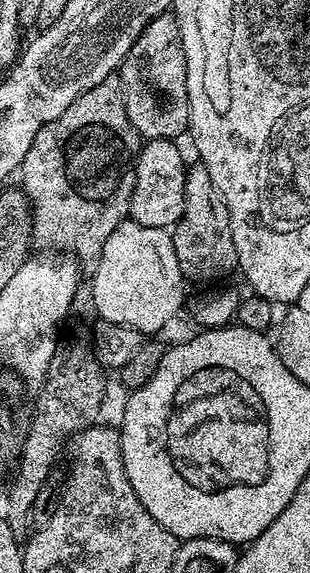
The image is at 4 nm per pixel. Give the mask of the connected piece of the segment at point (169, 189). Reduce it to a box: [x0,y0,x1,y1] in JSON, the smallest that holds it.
[128,138,186,230]

